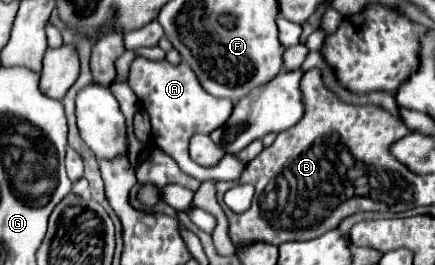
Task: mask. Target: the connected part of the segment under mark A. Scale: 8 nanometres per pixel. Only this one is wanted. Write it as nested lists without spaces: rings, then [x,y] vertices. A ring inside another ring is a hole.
[[[136,57],[130,67],[130,79],[128,79],[132,91],[138,97],[140,107],[148,113],[152,123],[152,139],[154,143],[166,151],[170,157],[176,159],[178,167],[199,181],[214,179],[216,181],[236,181],[242,173],[245,164],[232,154],[226,153],[219,163],[211,168],[196,165],[188,157],[188,141],[194,133],[212,133],[216,127],[224,125],[224,121],[232,115],[234,103],[230,99],[216,99],[210,97],[198,83],[192,69],[182,61],[178,65],[162,61],[148,61],[142,57]]]

